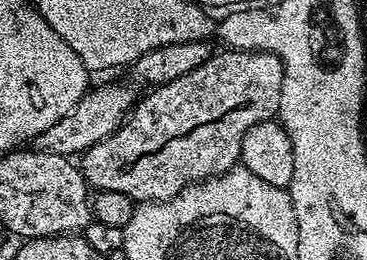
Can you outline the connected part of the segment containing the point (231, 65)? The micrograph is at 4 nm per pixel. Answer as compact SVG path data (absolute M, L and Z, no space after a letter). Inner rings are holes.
M258 49L222 52L208 57L197 71L144 92L147 94L136 100L120 129L81 154L83 178L92 190L121 191L121 195L129 195L136 203L168 201L196 181L219 177L240 164L241 143L249 127L270 121L279 112L283 64L277 55Z

